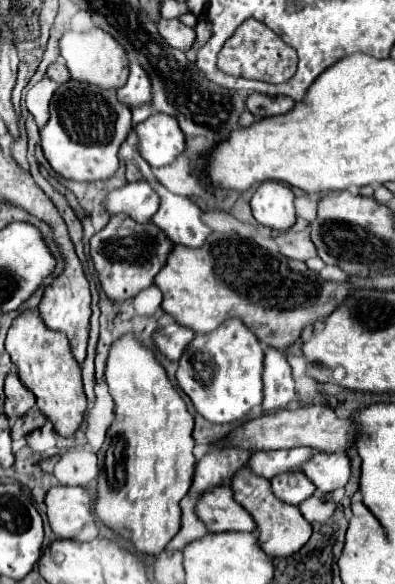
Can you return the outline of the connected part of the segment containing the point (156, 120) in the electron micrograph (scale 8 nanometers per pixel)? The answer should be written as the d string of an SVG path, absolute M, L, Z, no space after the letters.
M154 113L136 127L140 137L140 153L150 167L170 165L186 147L184 133L176 117Z

